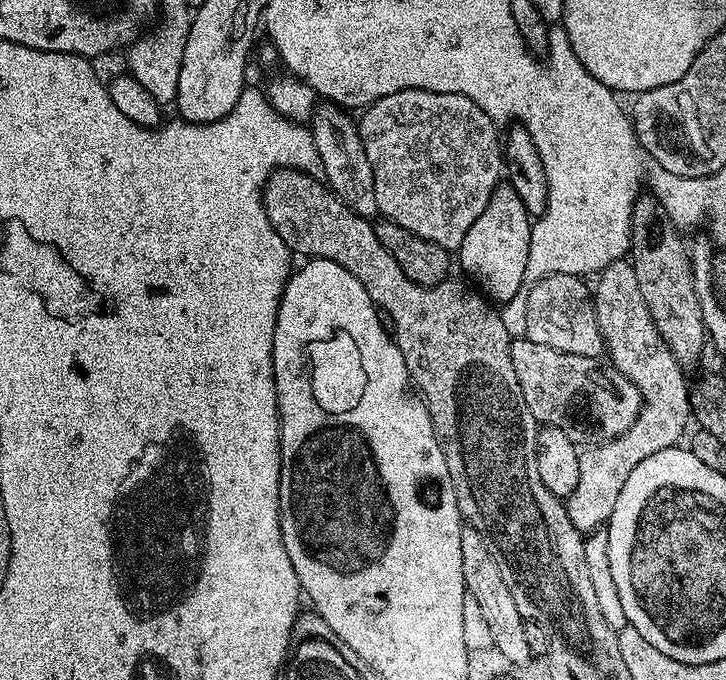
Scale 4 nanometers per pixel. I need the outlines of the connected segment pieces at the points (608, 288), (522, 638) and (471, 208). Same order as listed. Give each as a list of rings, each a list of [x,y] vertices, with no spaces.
[[[627,259],[615,260],[604,267],[599,273],[600,280],[594,284],[594,303],[596,306],[596,317],[600,333],[604,339],[607,359],[612,359],[611,367],[620,372],[640,391],[642,407],[634,426],[626,430],[616,440],[605,440],[602,444],[594,444],[585,447],[579,453],[578,462],[578,486],[566,497],[566,507],[570,522],[574,524],[582,534],[595,532],[596,529],[605,527],[609,518],[612,517],[614,502],[618,502],[618,494],[622,494],[622,486],[626,486],[626,478],[650,454],[658,454],[663,448],[674,448],[681,443],[680,435],[690,425],[692,407],[690,406],[690,380],[685,369],[670,354],[666,342],[662,342],[662,334],[658,334],[658,326],[654,326],[654,318],[650,318],[650,310],[646,310],[646,298],[642,298],[642,290],[638,290],[638,278],[634,278],[634,270]]]
[[[467,526],[461,527],[462,538],[462,578],[464,579],[464,590],[467,596],[478,602],[478,610],[486,623],[490,625],[490,638],[492,648],[500,651],[503,659],[524,660],[525,656],[533,656],[530,646],[526,642],[525,619],[520,615],[518,606],[514,606],[514,598],[510,590],[506,590],[506,582],[502,579],[502,573],[498,571],[498,565],[494,558],[490,558],[490,550],[486,550],[486,538],[478,534],[478,530]]]
[[[417,88],[386,94],[386,98],[378,98],[378,102],[369,104],[367,108],[363,109],[361,116],[364,117],[359,117],[358,127],[362,146],[366,150],[366,158],[370,158],[370,170],[374,170],[374,198],[379,215],[385,220],[392,220],[398,226],[402,226],[402,230],[410,230],[410,234],[418,234],[418,238],[426,238],[426,242],[434,242],[449,250],[459,249],[462,238],[466,238],[466,230],[470,230],[470,226],[474,226],[475,220],[478,219],[478,214],[482,214],[482,210],[486,210],[486,202],[490,202],[490,194],[494,194],[496,185],[501,183],[502,173],[506,168],[502,155],[502,136],[501,133],[496,133],[498,131],[496,121],[489,118],[480,107],[474,102],[470,102],[470,98],[466,98],[462,94],[431,92]]]

